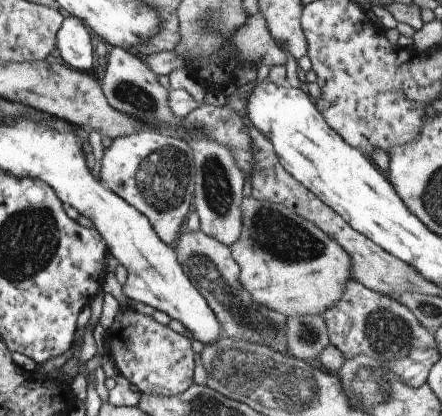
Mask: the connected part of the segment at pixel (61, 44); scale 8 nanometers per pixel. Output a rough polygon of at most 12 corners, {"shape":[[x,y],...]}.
{"shape":[[65,17],[56,47],[69,68],[90,71],[92,37],[83,21]]}

